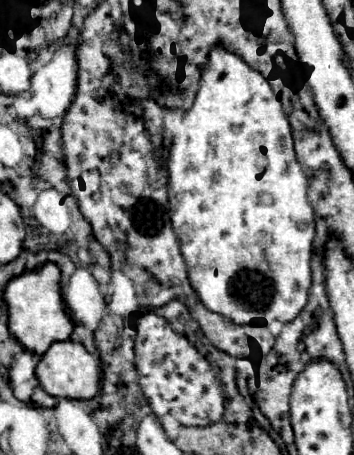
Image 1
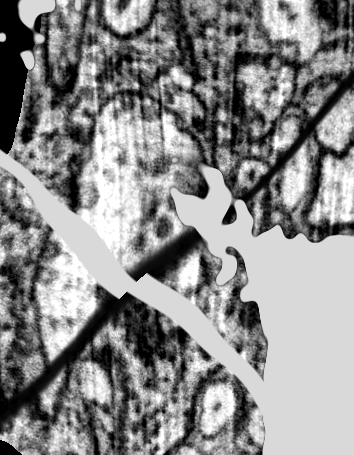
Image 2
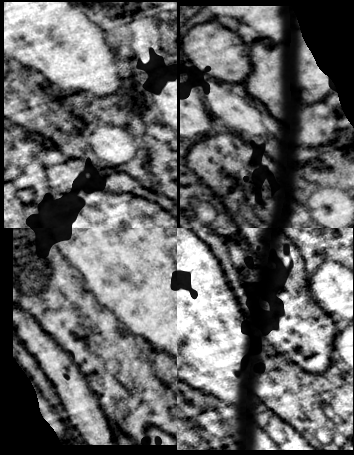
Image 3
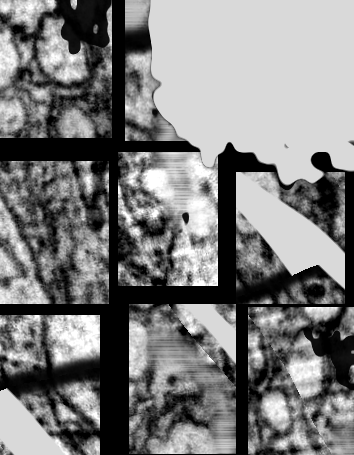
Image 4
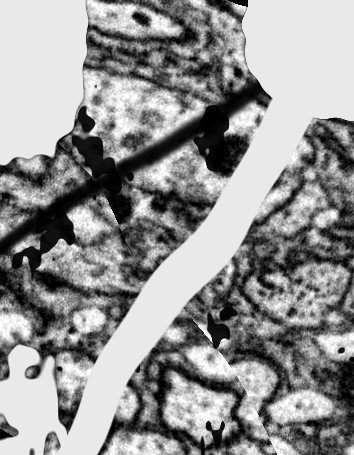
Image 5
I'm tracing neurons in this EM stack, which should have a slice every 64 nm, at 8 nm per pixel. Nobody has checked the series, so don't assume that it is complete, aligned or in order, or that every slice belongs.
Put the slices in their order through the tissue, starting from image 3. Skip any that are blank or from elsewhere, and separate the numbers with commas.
3, 4, 2, 5, 1

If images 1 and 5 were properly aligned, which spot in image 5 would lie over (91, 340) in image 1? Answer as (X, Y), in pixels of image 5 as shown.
(233, 350)

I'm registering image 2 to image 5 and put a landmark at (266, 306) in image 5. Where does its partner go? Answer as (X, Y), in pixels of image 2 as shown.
(274, 122)

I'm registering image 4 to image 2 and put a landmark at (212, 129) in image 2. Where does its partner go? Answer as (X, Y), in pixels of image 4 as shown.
(60, 432)

